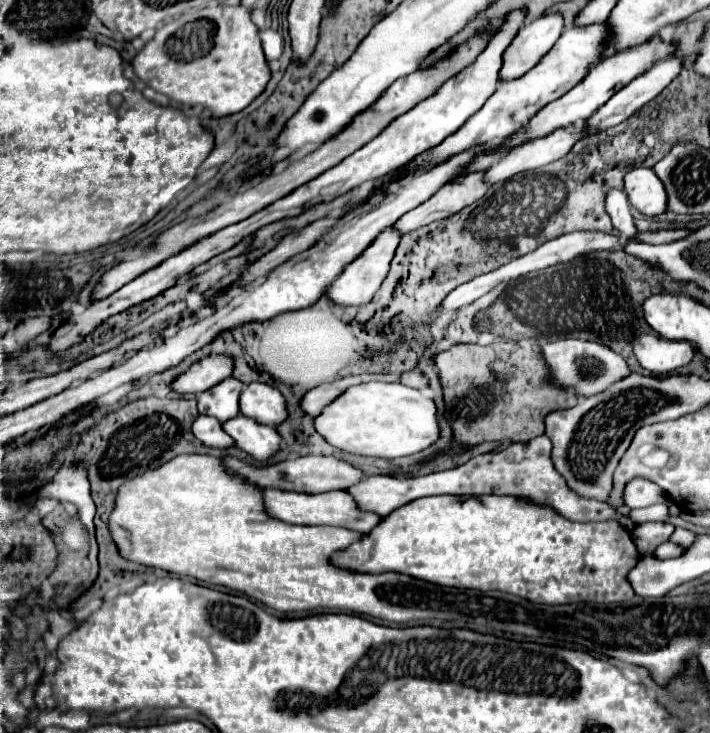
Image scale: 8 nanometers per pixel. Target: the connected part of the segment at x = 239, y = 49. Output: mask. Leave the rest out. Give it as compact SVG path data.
M214 6L214 8L200 8L196 12L186 12L178 20L162 26L156 30L154 38L146 42L146 46L136 54L132 60L134 74L156 92L182 102L182 104L202 104L210 110L212 118L224 118L244 110L268 84L270 68L266 64L258 28L250 20L250 12L238 6Z

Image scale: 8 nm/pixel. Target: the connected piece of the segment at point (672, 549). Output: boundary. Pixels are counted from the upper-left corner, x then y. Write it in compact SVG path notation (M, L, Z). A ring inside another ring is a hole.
M668 541L659 545L653 555L659 559L666 559L666 558L674 558L682 555L684 550L680 548L680 546L676 546L676 544Z

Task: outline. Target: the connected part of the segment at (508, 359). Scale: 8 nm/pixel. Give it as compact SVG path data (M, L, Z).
M530 338L520 342L494 342L488 346L456 344L432 356L442 384L446 418L452 426L452 442L458 442L462 448L474 448L484 442L528 442L544 434L544 416L548 412L576 406L578 394L572 388L556 388L548 378L542 380L542 356L534 356L534 348L540 346Z

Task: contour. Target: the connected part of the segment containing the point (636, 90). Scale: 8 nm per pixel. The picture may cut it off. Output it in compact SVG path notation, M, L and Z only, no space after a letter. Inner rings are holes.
M674 56L670 60L658 62L656 68L650 68L648 72L632 80L628 86L616 92L600 110L596 110L592 118L588 118L590 120L588 124L592 124L590 134L624 122L638 108L656 98L680 74L680 70L682 70L682 58Z

